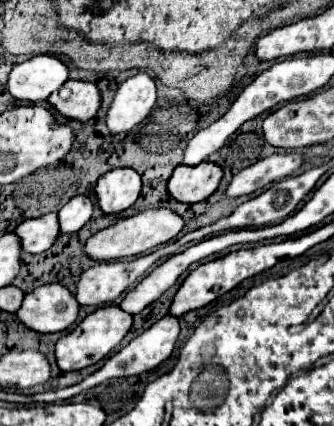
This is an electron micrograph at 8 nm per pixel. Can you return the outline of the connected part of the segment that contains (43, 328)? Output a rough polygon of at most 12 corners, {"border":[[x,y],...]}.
{"border":[[51,283],[27,293],[17,317],[55,333],[77,321],[81,305]]}

